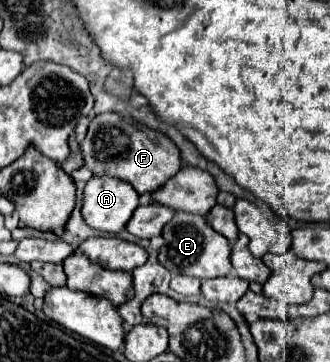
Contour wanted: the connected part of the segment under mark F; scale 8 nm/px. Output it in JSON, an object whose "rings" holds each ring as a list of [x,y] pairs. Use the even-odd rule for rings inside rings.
{"rings":[[[119,113],[95,115],[95,119],[91,121],[87,135],[79,147],[83,153],[85,167],[93,175],[117,177],[117,179],[133,185],[133,189],[139,195],[157,191],[159,187],[163,187],[163,183],[167,179],[171,179],[181,169],[179,149],[175,147],[175,143],[159,131],[139,125],[129,115],[125,115],[125,117]]]}

